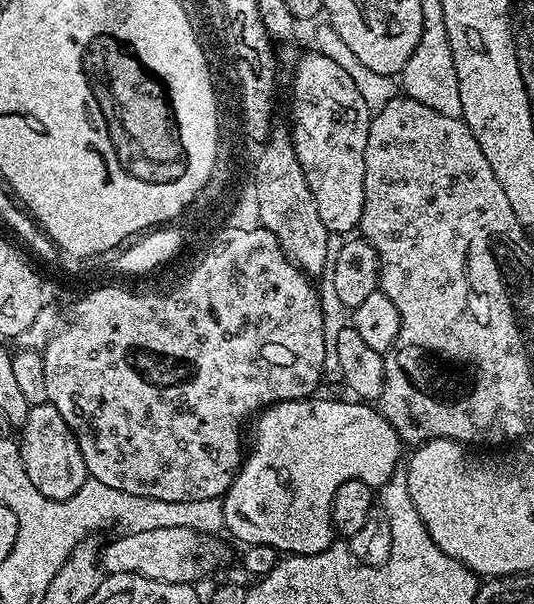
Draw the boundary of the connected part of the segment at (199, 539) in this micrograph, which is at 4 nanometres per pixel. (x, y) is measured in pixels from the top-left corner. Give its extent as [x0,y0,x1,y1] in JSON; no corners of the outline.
[98,528,228,584]

